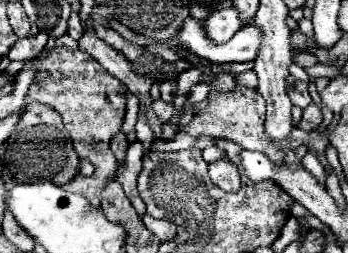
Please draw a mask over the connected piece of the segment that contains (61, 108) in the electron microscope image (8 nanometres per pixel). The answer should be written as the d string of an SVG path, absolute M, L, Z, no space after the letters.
M68 34L56 38L56 46L48 52L48 60L44 60L44 68L36 74L36 84L28 90L28 104L40 102L56 110L70 138L74 142L74 150L80 158L86 158L94 164L96 172L88 179L75 179L62 186L65 191L79 193L90 200L92 206L100 204L100 194L104 182L112 178L118 170L116 158L110 150L110 140L116 132L120 132L124 114L126 114L126 86L120 84L114 76L110 76L90 54L78 48L78 42Z

